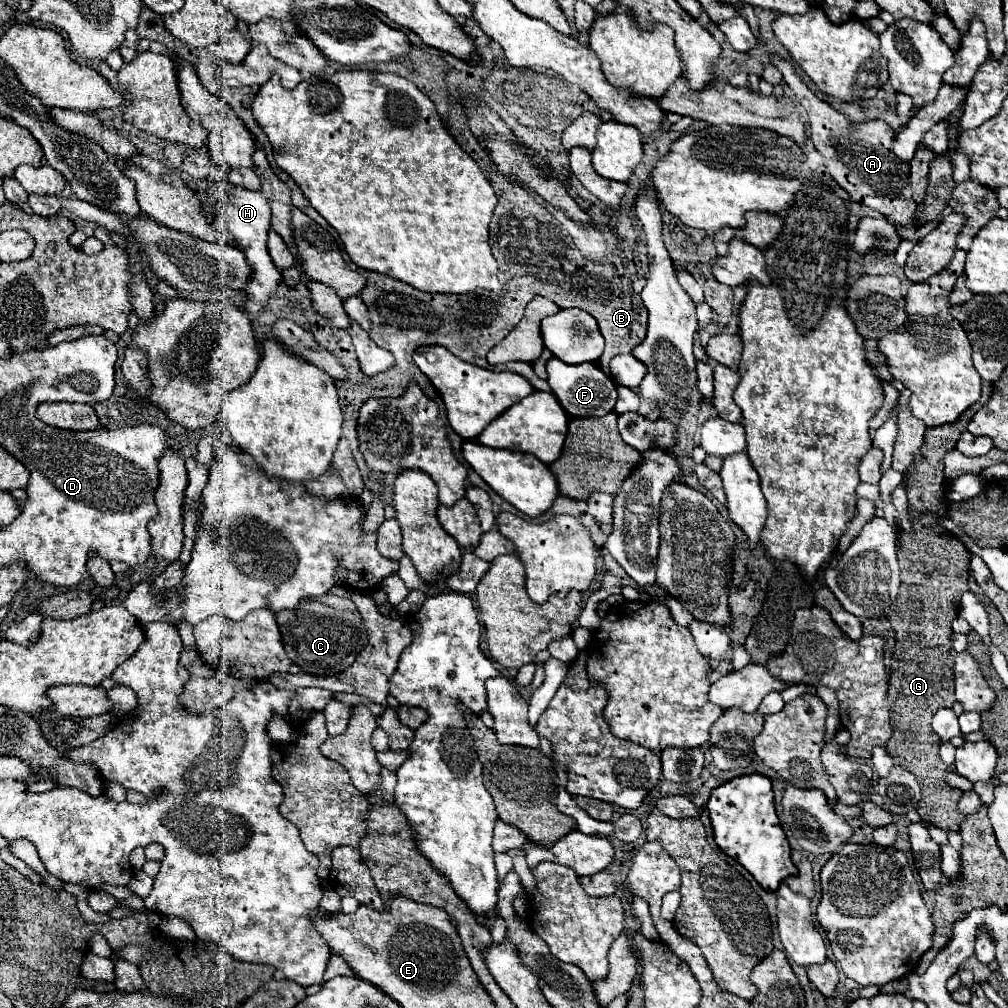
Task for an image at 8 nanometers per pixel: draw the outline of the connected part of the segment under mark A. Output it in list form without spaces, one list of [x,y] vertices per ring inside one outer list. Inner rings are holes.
[[[772,56],[770,60],[782,72],[782,78],[794,92],[796,100],[806,108],[808,122],[810,122],[810,140],[816,146],[816,150],[824,156],[824,166],[838,182],[838,186],[844,188],[852,196],[852,200],[872,210],[878,210],[896,226],[916,228],[918,224],[914,220],[916,220],[918,208],[926,200],[928,170],[930,170],[934,152],[920,146],[910,162],[902,162],[892,152],[892,142],[896,134],[884,120],[850,124],[842,112],[832,108],[828,102],[820,100],[814,92],[810,92],[810,88],[796,74],[794,66],[788,60],[780,56]]]

